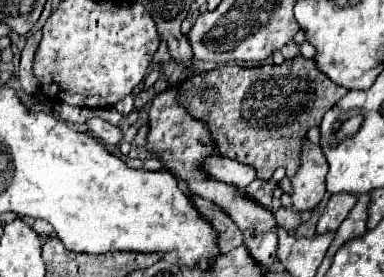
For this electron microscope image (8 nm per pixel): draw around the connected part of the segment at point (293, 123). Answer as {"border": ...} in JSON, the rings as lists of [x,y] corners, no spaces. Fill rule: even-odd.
{"border":[[[295,56],[285,60],[281,66],[265,64],[257,68],[241,68],[241,66],[217,66],[209,72],[191,70],[177,84],[177,102],[185,106],[189,116],[195,120],[203,120],[209,126],[213,136],[213,144],[217,144],[217,152],[221,156],[233,158],[237,162],[249,164],[257,170],[259,180],[269,180],[273,170],[283,166],[287,176],[291,178],[299,168],[299,150],[311,126],[319,126],[323,114],[337,104],[347,94],[345,88],[333,84],[325,74],[315,68],[313,60],[303,56]]]}

